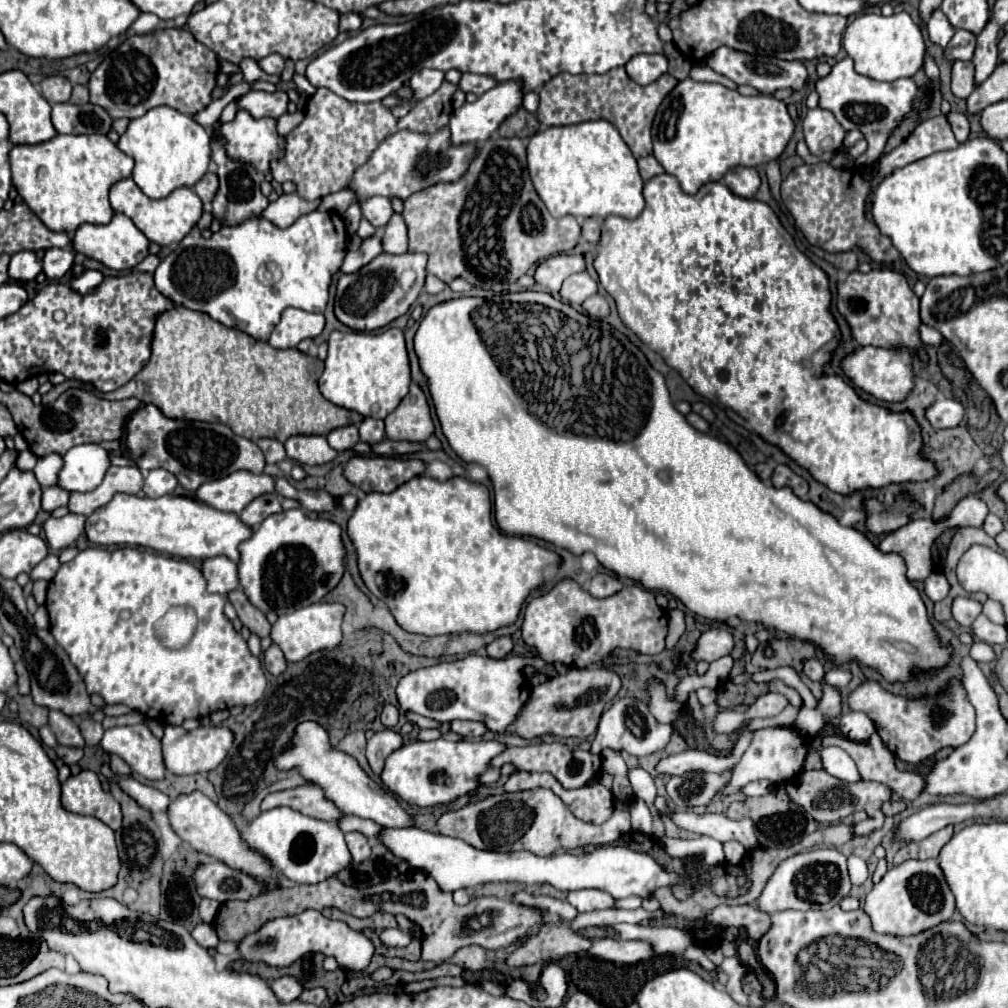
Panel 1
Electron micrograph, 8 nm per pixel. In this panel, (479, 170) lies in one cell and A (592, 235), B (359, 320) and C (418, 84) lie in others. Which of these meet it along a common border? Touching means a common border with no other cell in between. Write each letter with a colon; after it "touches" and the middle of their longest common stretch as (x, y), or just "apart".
A: touches (580, 230)
B: touches (421, 252)
C: apart

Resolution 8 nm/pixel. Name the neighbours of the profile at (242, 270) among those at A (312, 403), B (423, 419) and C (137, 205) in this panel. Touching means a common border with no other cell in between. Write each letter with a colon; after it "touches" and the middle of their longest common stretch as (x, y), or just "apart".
A: touches (220, 322)
B: apart
C: touches (183, 237)

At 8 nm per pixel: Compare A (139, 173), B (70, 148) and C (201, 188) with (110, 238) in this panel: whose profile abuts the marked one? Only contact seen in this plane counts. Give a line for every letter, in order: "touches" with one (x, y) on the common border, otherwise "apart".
A: apart
B: touches (93, 223)
C: apart

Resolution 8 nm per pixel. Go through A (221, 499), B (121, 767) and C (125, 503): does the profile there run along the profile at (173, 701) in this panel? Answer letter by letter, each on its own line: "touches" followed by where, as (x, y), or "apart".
A: apart
B: apart
C: touches (141, 547)

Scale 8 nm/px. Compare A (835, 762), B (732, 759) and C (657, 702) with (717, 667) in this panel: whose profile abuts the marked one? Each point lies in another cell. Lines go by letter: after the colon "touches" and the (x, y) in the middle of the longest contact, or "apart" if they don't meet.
A: apart
B: apart
C: touches (679, 702)

